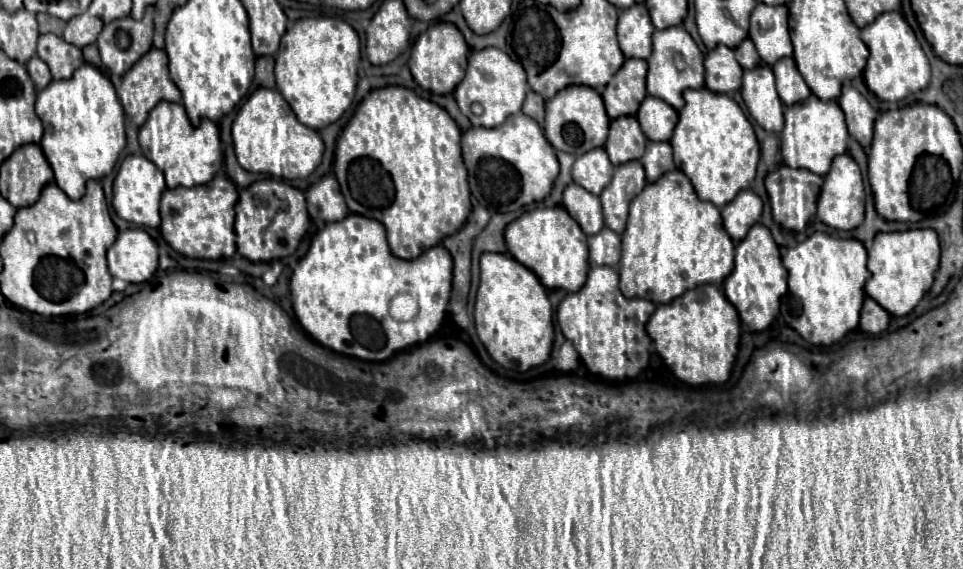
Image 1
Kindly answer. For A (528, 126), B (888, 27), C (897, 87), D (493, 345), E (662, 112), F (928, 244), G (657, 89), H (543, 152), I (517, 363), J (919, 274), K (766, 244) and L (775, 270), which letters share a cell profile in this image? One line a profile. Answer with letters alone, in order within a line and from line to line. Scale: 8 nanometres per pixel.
A H
B C
D I
E
F J
G
K L

